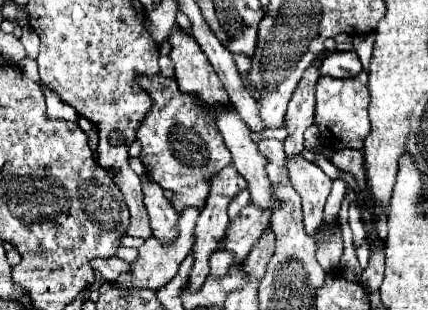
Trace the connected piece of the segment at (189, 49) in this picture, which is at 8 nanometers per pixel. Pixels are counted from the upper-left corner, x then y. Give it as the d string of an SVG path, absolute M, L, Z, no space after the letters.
M174 27L174 31L168 35L168 43L172 47L168 57L174 65L178 87L184 93L198 95L208 109L212 109L214 103L228 103L222 83L212 65L206 61L206 55L198 47L196 39L182 27Z

